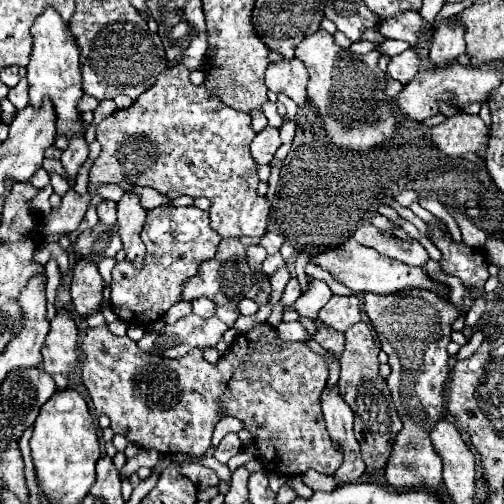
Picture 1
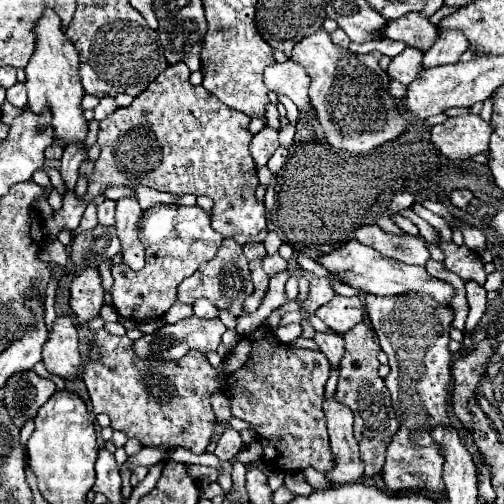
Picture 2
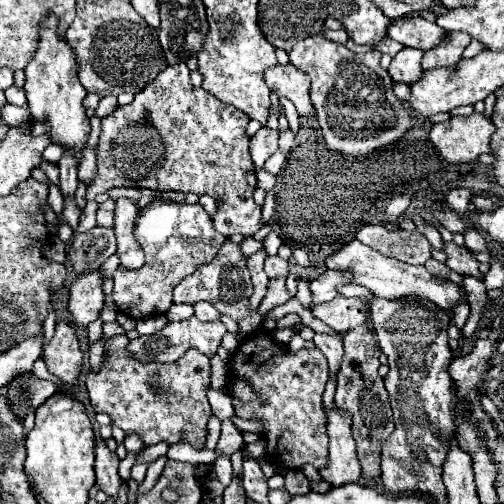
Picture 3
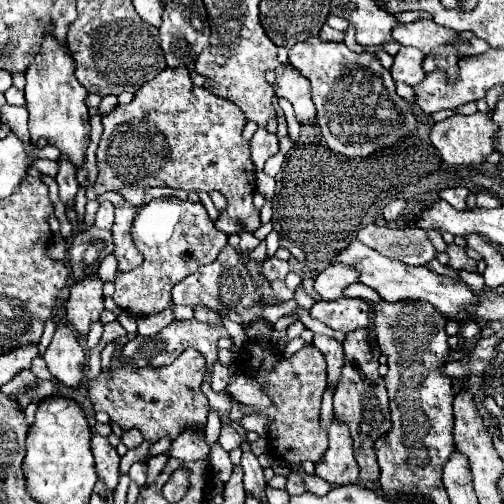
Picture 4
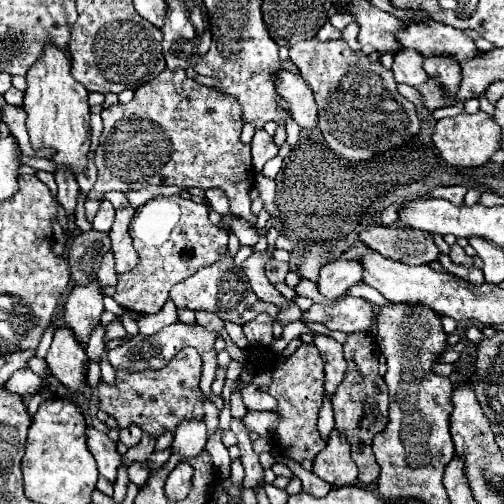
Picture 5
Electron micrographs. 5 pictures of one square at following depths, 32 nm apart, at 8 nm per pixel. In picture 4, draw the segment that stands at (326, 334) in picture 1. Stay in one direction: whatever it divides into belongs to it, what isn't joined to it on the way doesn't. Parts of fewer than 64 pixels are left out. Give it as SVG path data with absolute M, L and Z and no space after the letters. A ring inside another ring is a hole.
M314 334L314 342L312 342L326 358L328 362L328 388L336 388L336 384L340 382L342 376L342 368L344 368L344 354L342 354L342 344L330 336L322 336L322 334Z

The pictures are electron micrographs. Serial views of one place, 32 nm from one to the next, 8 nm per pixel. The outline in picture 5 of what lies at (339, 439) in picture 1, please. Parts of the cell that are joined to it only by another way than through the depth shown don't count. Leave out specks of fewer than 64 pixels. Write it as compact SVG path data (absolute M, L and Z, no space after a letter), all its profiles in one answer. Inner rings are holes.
M336 430L332 432L328 446L314 458L312 472L334 488L356 484L358 468L350 460L350 448L346 440Z

